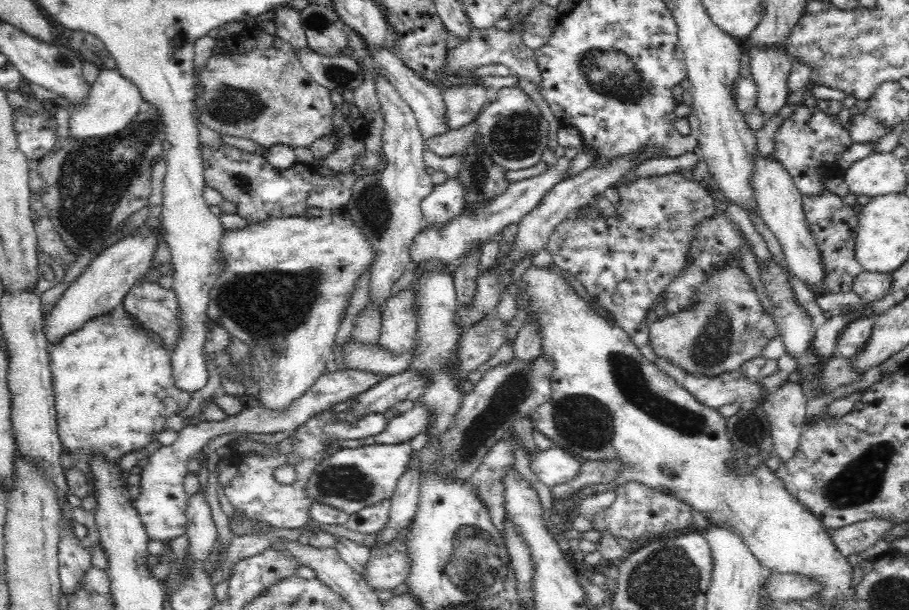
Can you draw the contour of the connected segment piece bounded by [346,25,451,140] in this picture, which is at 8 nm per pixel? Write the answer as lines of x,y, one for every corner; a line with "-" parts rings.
347,25
348,29
348,49
355,52
355,58
361,60
361,64
368,68
372,76
376,73
386,77
392,86
398,91
399,97
408,104
414,113
414,118
418,122
418,129
424,140
426,138
434,138
447,134
451,129
444,120
444,112
446,112
446,103
444,103
443,92
439,87
432,83
426,83
424,79
420,79
418,75
410,70
392,51
384,46
378,48
369,48
364,44
363,38
356,34

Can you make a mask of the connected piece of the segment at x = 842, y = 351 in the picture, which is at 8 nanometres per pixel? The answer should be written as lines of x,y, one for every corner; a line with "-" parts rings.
864,315
852,320
846,328
842,329
838,340
836,340
836,352
839,357
849,360
854,354
858,354
862,347
866,346
866,342
870,340
873,326
874,317

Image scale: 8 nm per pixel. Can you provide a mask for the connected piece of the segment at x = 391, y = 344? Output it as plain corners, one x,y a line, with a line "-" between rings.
414,288
392,295
381,311
382,328
378,343
391,354
406,354
415,345
418,333
414,311

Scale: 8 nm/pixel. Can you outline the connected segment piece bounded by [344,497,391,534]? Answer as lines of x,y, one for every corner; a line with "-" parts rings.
384,497
380,502
372,506
366,506
360,512
349,515
344,526
354,530
354,532
362,532
364,534
378,533
384,528
384,524
390,518
390,500
391,498

